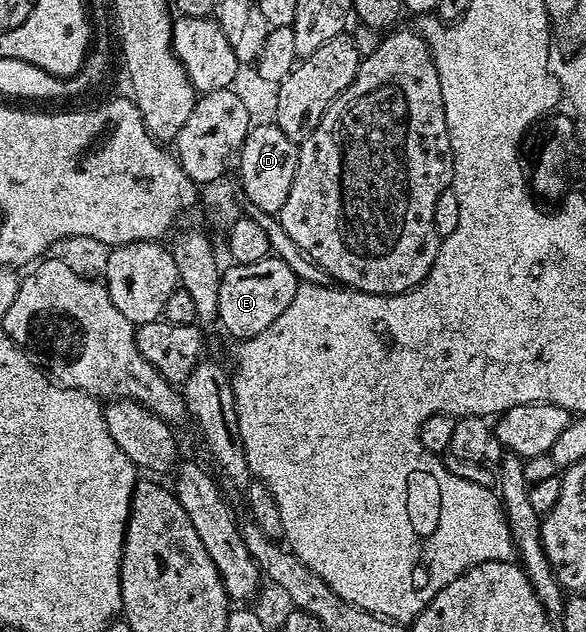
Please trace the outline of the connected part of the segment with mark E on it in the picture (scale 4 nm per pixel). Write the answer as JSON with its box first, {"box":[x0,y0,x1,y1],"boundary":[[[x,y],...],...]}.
{"box":[217,255,300,341],"boundary":[[[269,255],[260,262],[248,262],[247,264],[231,263],[222,273],[222,281],[220,282],[220,302],[218,303],[217,323],[222,324],[222,328],[230,336],[235,336],[235,341],[251,340],[256,334],[260,334],[260,330],[268,330],[268,326],[272,326],[272,322],[276,322],[276,318],[280,318],[280,314],[284,314],[284,310],[288,310],[288,306],[292,306],[292,298],[296,298],[296,290],[300,283],[296,274],[292,274],[292,270],[288,270],[288,266],[276,255]]]}

